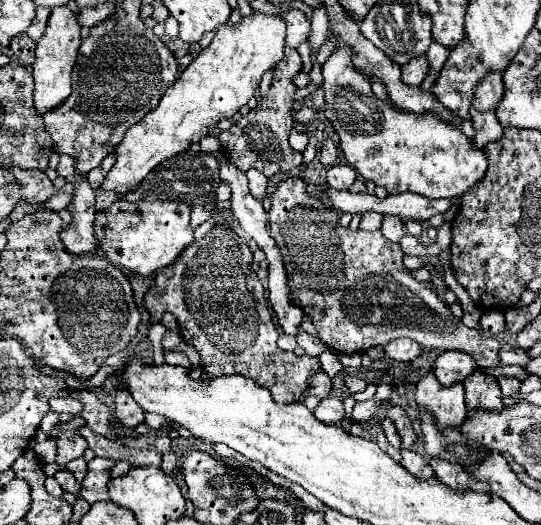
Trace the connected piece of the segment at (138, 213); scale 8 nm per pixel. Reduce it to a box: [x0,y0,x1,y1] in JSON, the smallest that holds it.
[97,201,193,275]

